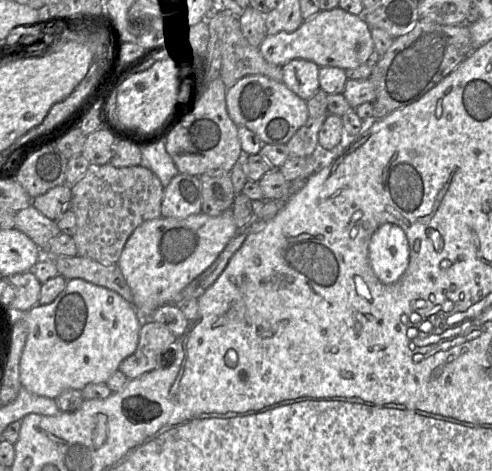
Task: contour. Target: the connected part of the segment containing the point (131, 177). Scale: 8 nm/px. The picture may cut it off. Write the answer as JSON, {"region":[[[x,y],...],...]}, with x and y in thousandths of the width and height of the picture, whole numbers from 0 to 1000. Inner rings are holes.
{"region":[[[224,346],[209,350],[181,348],[171,374],[142,395],[142,444],[152,452],[157,473],[157,488],[148,501],[157,537],[161,544],[209,561],[238,561],[268,493],[291,471],[327,459],[333,397],[307,361],[289,350],[238,357]]]}

